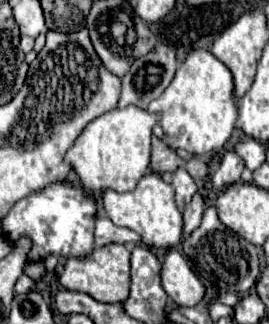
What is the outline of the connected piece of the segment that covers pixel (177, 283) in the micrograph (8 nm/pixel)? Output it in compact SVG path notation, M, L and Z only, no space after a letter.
M170 249L162 261L162 287L178 307L194 307L206 297L206 287L194 275L186 257Z

